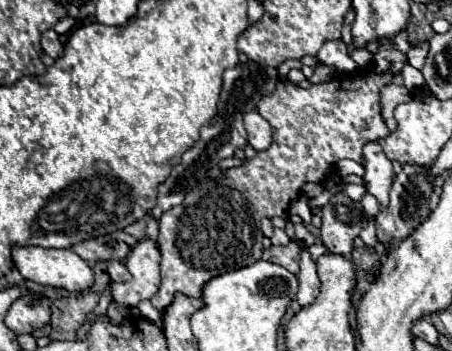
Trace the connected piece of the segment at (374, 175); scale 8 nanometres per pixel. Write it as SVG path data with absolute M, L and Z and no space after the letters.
M368 142L362 148L364 154L364 180L366 180L366 190L378 200L380 206L388 206L388 194L392 190L392 182L394 182L394 170L392 170L392 162L384 156L380 142Z

